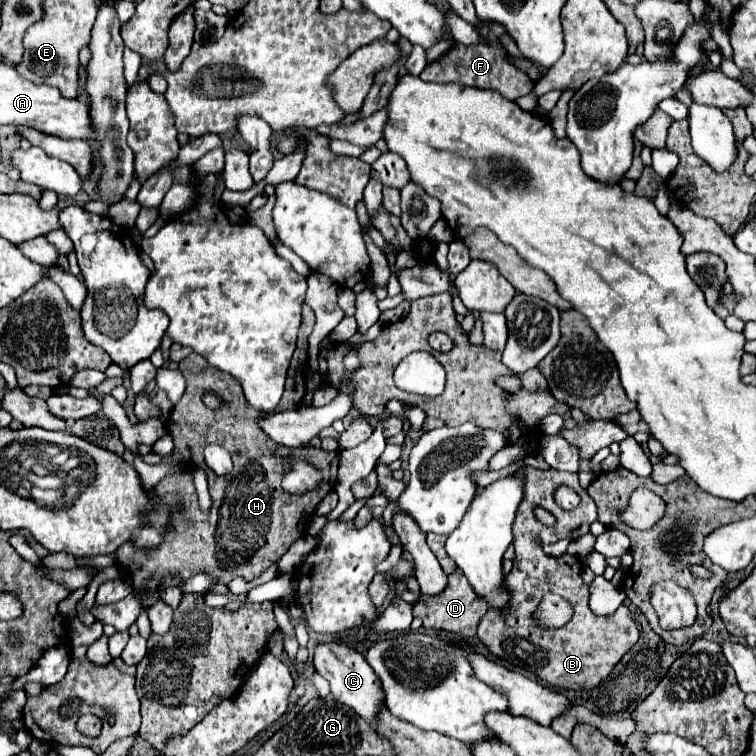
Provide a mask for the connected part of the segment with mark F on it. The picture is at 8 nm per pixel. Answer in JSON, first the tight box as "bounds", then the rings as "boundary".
{"bounds":[420,22,534,100],"boundary":[[[486,22],[484,28],[480,28],[480,34],[484,38],[488,38],[492,44],[478,44],[478,46],[462,46],[456,44],[450,52],[446,52],[440,60],[428,64],[424,68],[424,72],[420,74],[420,78],[424,82],[438,82],[438,84],[448,84],[448,82],[458,82],[462,86],[470,86],[470,88],[482,88],[482,90],[496,90],[500,92],[506,100],[516,100],[524,94],[530,94],[534,88],[534,82],[520,72],[516,66],[512,66],[508,62],[506,50],[502,48],[502,44],[498,42],[500,34],[504,34],[506,30],[500,24],[494,22]]]}

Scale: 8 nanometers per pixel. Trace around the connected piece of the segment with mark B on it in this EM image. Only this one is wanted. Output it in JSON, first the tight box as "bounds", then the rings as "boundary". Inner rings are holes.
{"bounds":[478,466,638,690],"boundary":[[[520,466],[522,472],[526,474],[526,484],[524,484],[524,490],[526,490],[526,496],[518,508],[518,516],[514,520],[514,548],[516,548],[516,560],[514,560],[514,568],[512,572],[506,576],[506,590],[510,592],[510,612],[506,612],[506,616],[502,616],[502,612],[494,612],[494,608],[490,608],[480,624],[478,624],[478,638],[482,640],[482,644],[486,644],[486,648],[514,664],[514,666],[520,666],[520,668],[526,668],[530,670],[532,674],[536,674],[540,680],[548,682],[550,686],[554,688],[568,688],[568,690],[592,690],[596,688],[610,672],[612,668],[620,662],[620,658],[638,642],[638,628],[636,628],[636,622],[632,620],[632,614],[630,610],[622,604],[614,614],[610,616],[596,616],[592,614],[590,606],[588,606],[588,586],[584,584],[582,580],[582,562],[576,558],[576,556],[560,556],[560,558],[552,558],[552,556],[546,556],[542,552],[542,546],[544,544],[552,544],[560,538],[578,538],[582,534],[586,534],[590,530],[590,524],[596,520],[596,506],[594,506],[594,500],[588,496],[588,492],[578,484],[578,474],[570,474],[570,472],[558,472],[558,470],[546,470],[546,472],[540,472],[536,468],[530,468],[530,466]],[[560,486],[570,486],[578,496],[580,496],[580,504],[572,510],[572,512],[566,512],[564,508],[560,508],[554,500],[554,492],[556,488]],[[536,506],[542,506],[544,510],[548,510],[550,514],[554,514],[556,518],[556,524],[554,526],[544,526],[536,516],[534,516],[534,508]],[[546,592],[556,592],[558,596],[562,596],[564,600],[568,600],[574,608],[574,616],[572,616],[572,622],[562,626],[562,628],[556,628],[556,630],[544,630],[544,628],[538,628],[534,618],[532,618],[532,612],[536,610],[538,602],[542,600],[542,596]]]}

